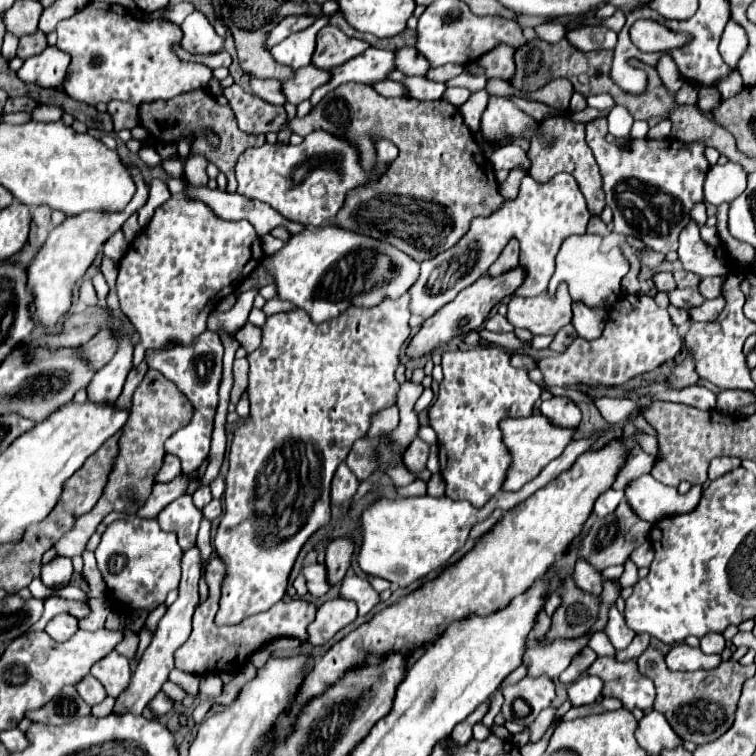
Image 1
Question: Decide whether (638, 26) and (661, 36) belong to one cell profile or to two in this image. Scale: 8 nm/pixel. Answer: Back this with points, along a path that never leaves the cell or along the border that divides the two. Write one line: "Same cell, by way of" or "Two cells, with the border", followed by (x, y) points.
Same cell, by way of (646, 26)

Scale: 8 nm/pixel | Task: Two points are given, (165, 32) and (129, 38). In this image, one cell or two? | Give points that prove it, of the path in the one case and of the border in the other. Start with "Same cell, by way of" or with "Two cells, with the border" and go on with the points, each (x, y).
Same cell, by way of (140, 44)

